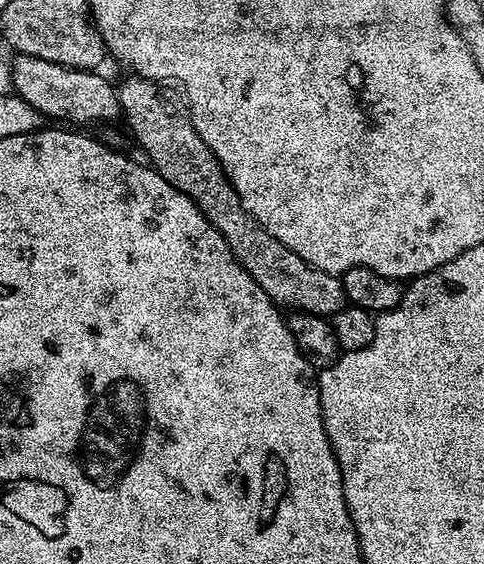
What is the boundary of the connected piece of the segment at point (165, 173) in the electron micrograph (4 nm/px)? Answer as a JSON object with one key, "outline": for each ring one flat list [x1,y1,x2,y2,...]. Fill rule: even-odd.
{"outline":[[128,77,116,83,117,99,123,119,146,154,148,165,197,205,199,212,225,237,238,264,279,308,328,318,337,314,347,304,340,277,308,266,245,211,215,152,211,152,211,148,203,144,203,136,195,132,188,105,169,91,172,89,150,78]]}

